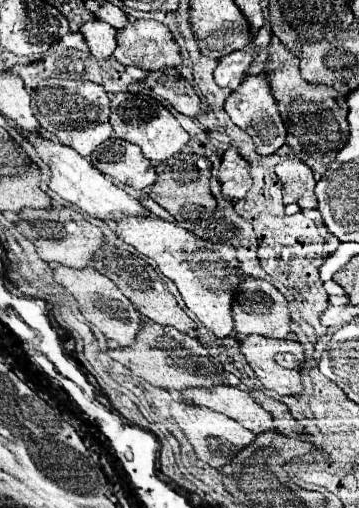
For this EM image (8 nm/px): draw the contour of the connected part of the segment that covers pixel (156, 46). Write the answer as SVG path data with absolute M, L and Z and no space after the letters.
M149 19L131 21L131 23L127 23L127 27L117 31L117 49L115 49L113 57L121 65L135 65L145 71L161 71L163 67L181 65L179 45L173 41L171 31L163 23L149 21Z

